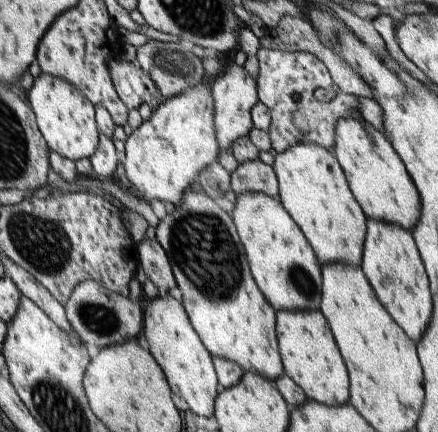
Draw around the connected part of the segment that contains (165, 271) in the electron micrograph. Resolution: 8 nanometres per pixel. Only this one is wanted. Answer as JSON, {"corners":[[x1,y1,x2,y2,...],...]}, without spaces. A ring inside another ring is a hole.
{"corners":[[157,238,141,240,138,254,140,254,139,260,146,276,159,288,162,294,177,286,170,262,166,258,167,254]]}

